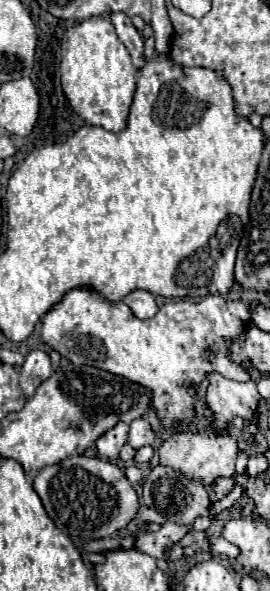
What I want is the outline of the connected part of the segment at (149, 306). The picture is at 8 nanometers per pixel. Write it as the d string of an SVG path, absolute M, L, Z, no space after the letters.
M132 291L124 297L124 303L132 309L132 313L138 319L150 319L156 315L158 307L154 301L154 295L150 291Z

